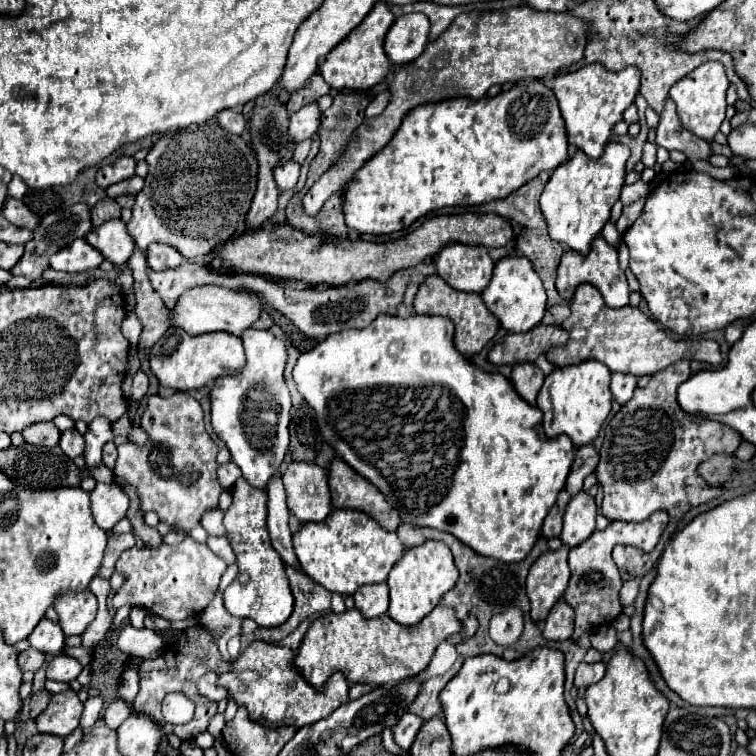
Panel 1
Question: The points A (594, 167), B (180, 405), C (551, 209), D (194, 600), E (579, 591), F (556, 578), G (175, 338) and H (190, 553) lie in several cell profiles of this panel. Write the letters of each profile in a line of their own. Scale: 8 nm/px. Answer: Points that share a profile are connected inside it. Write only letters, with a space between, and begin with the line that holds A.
A C
B
D H
E
F
G

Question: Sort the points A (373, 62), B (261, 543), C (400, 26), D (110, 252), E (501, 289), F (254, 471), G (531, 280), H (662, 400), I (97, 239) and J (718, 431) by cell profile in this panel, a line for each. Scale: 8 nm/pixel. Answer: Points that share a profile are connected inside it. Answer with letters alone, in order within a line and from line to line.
A
B
C
D I
E G
F
H J

